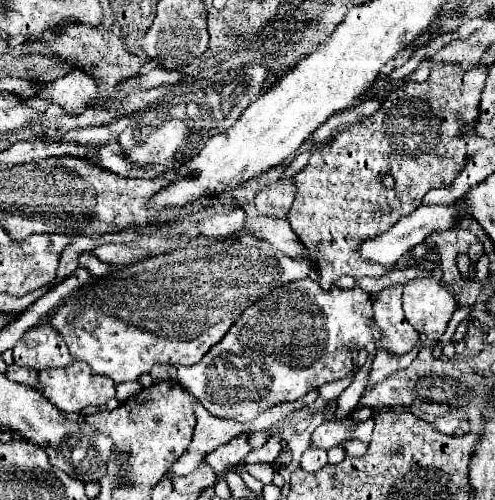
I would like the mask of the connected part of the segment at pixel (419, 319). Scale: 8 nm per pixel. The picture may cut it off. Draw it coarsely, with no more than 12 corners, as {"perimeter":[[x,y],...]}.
{"perimeter":[[440,274],[404,286],[406,320],[440,340],[456,310]]}

